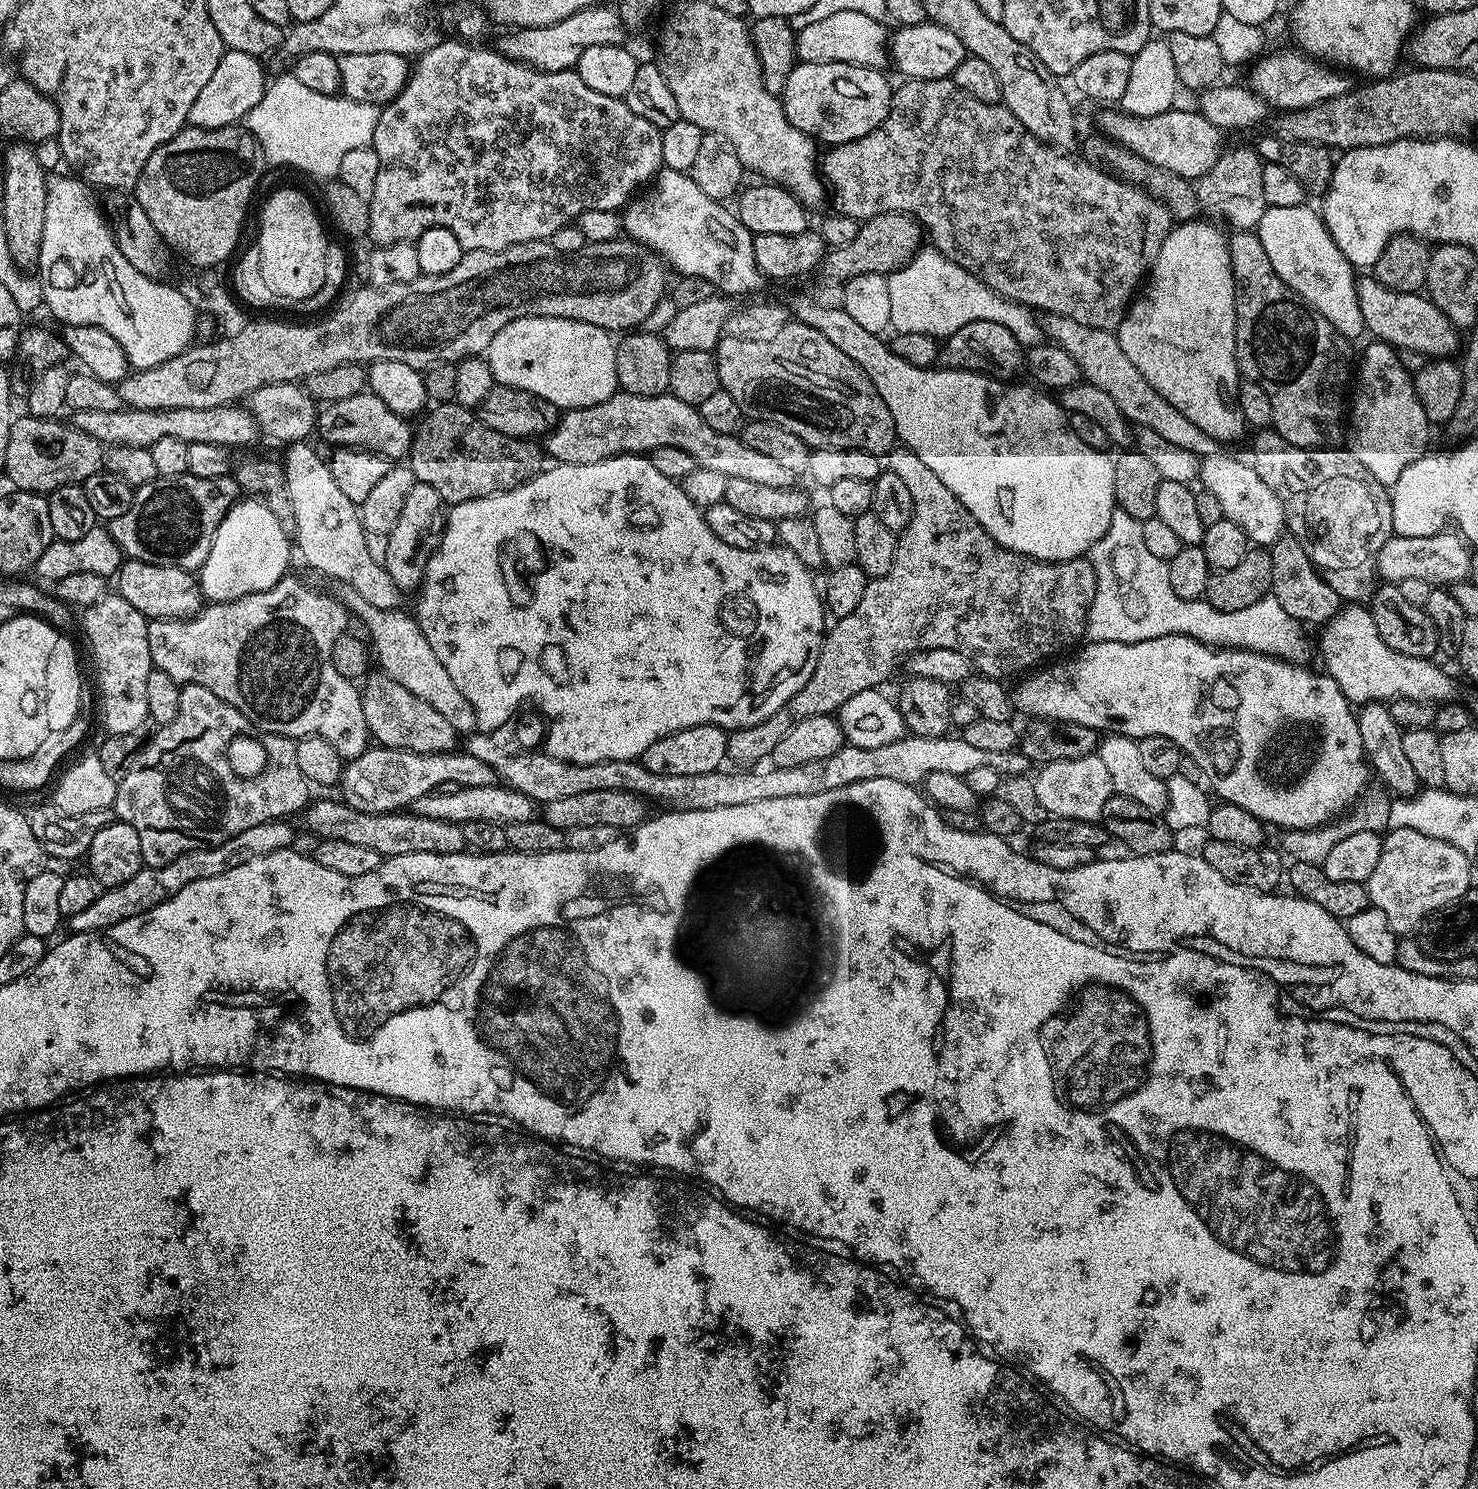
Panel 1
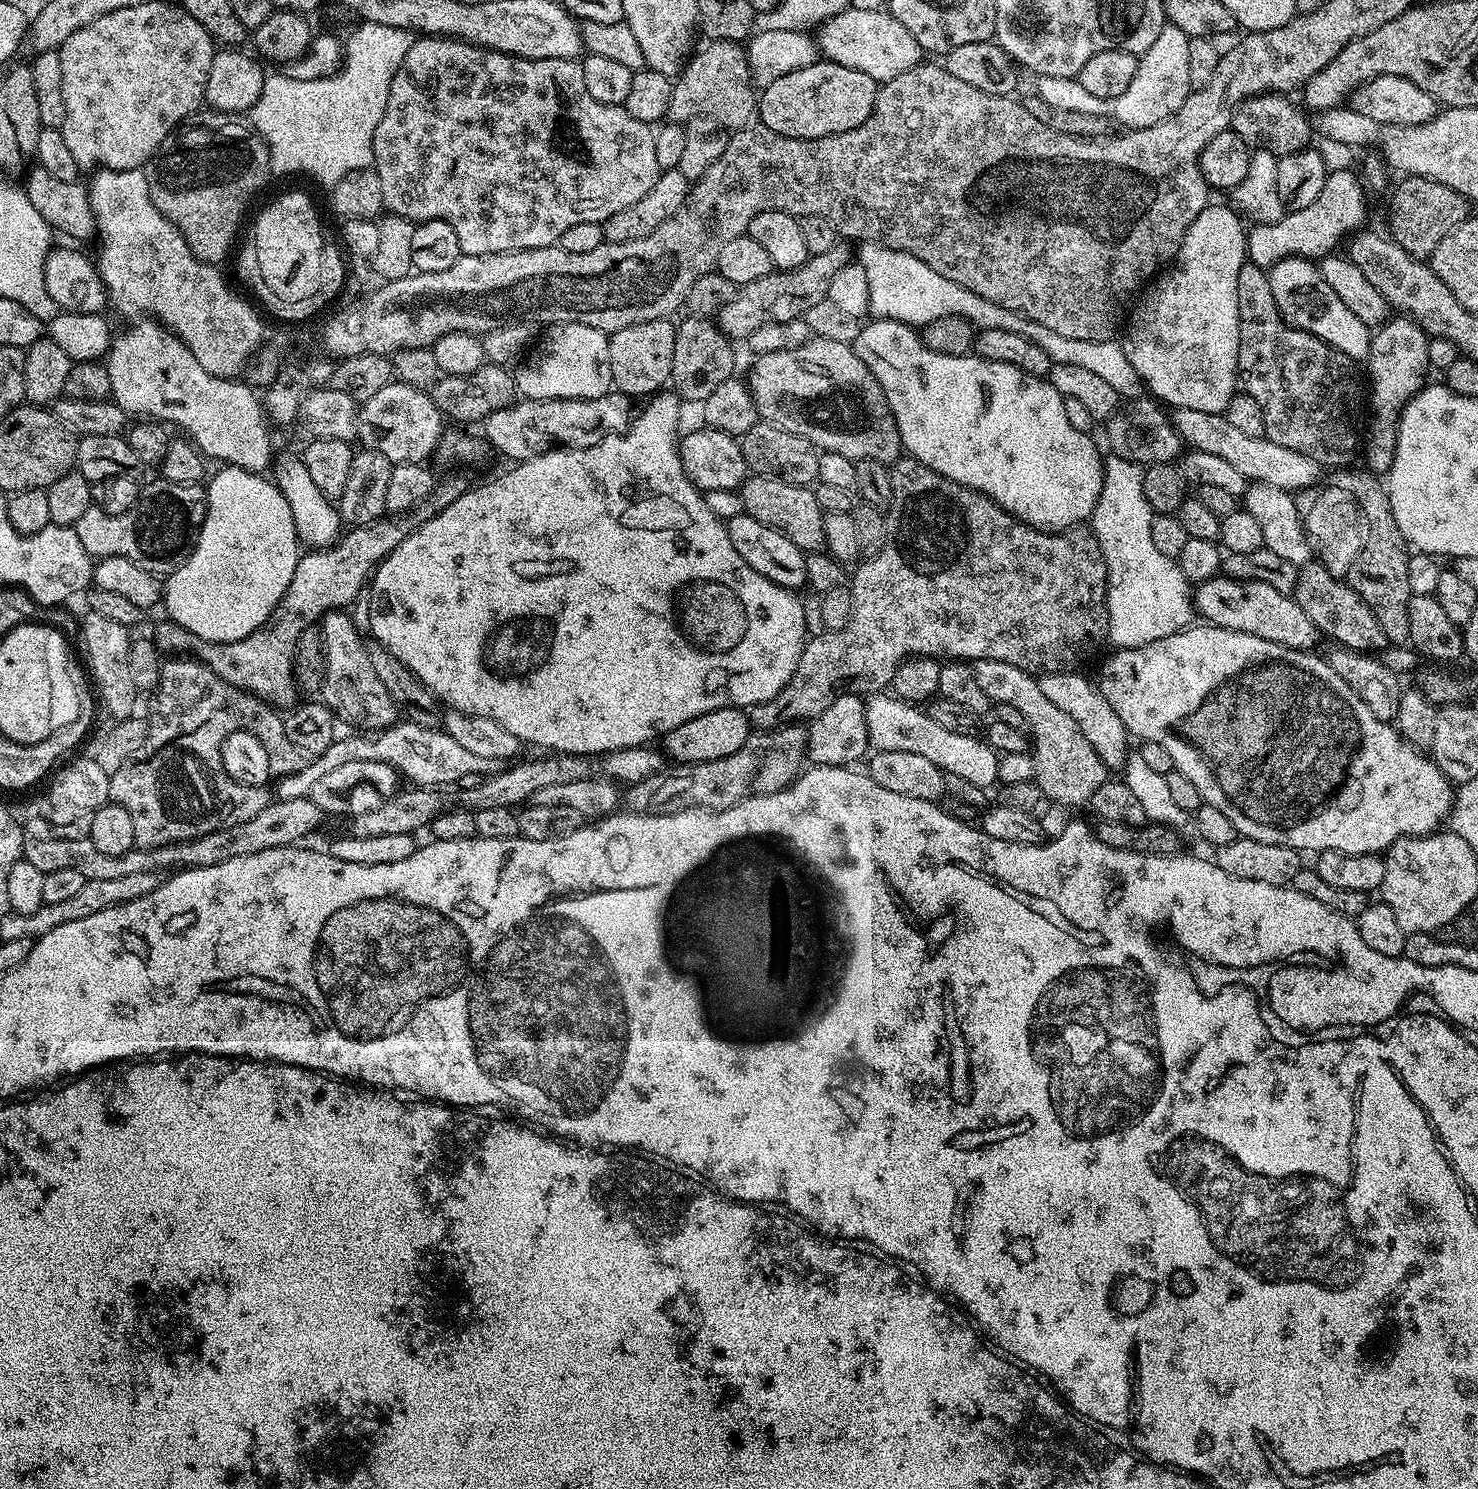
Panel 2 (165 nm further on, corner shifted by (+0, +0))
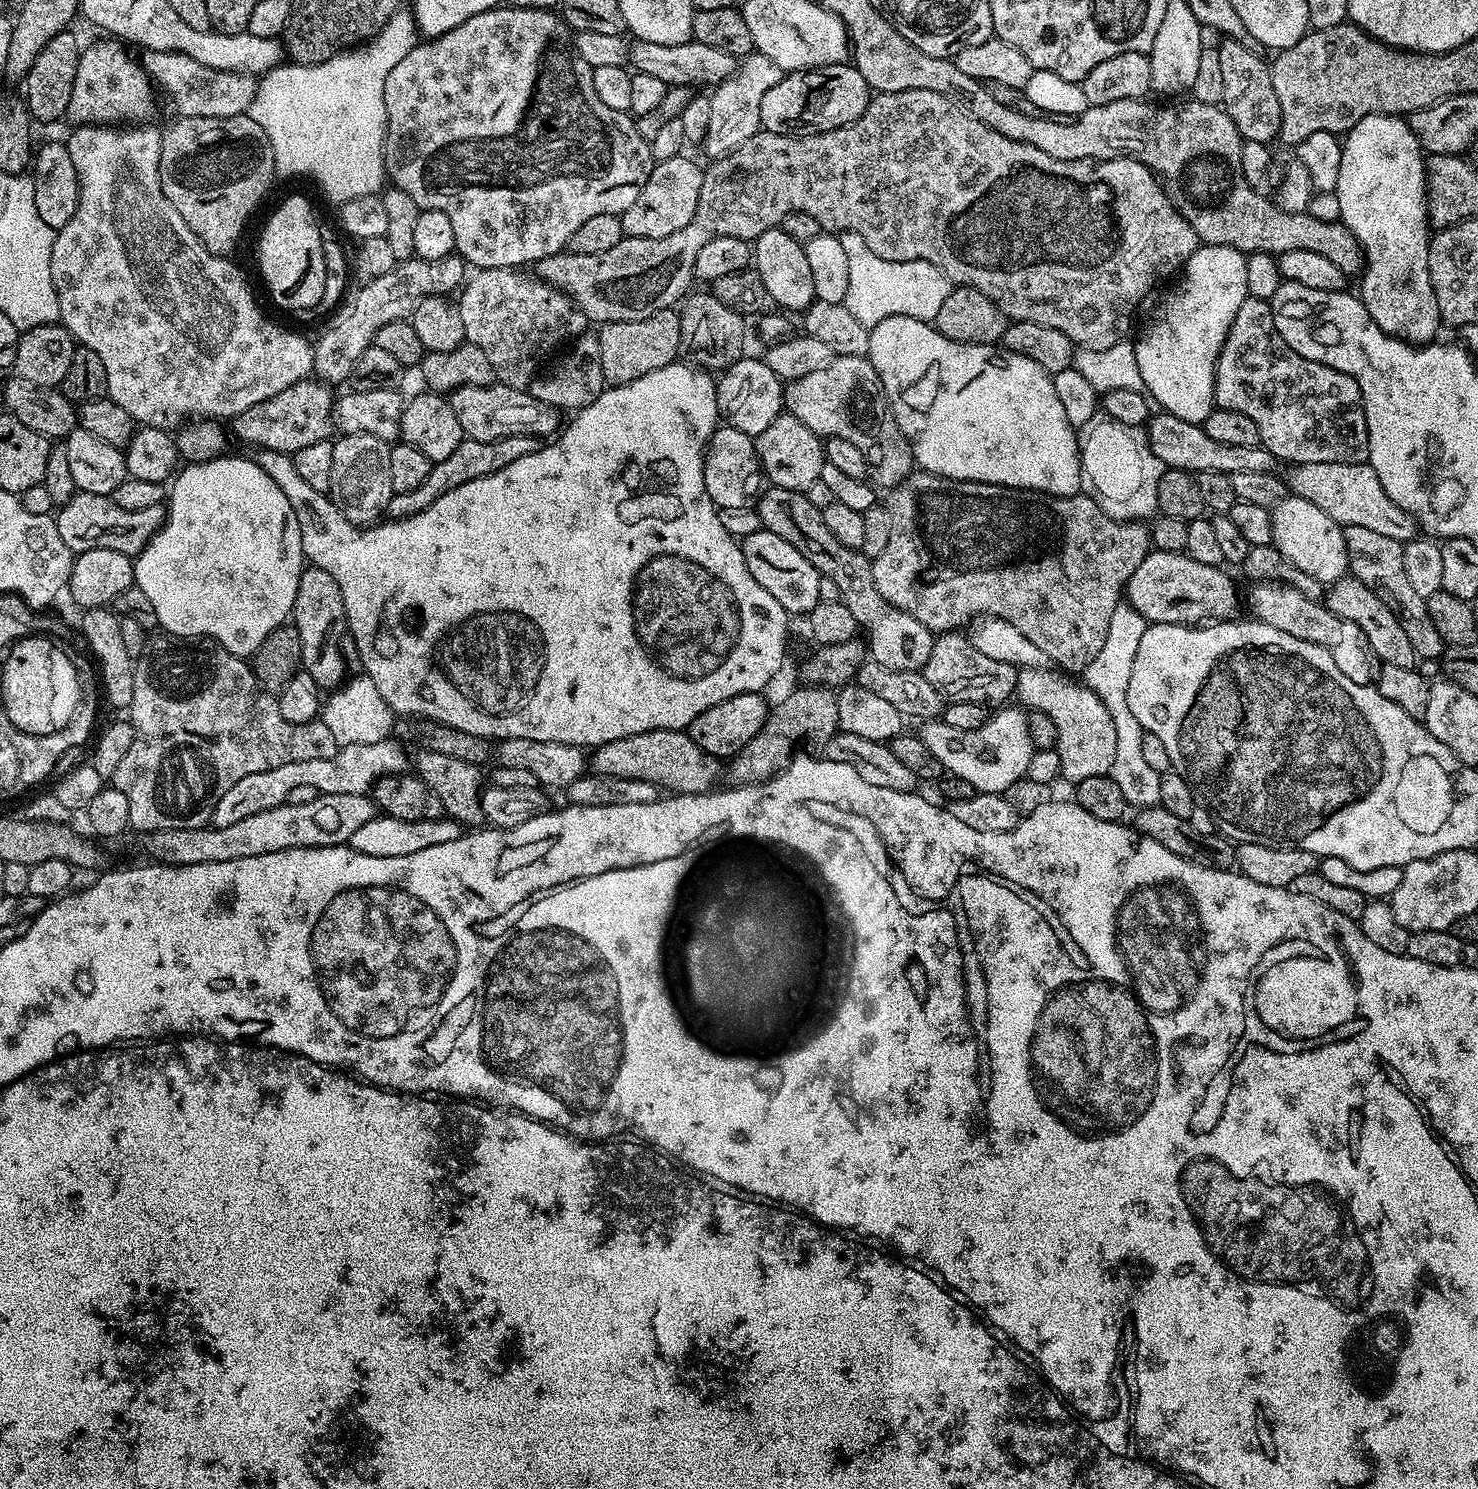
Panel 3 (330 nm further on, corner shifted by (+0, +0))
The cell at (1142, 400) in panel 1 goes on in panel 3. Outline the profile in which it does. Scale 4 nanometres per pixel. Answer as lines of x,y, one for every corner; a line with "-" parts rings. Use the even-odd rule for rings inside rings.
1306,462
1293,464
1287,469
1286,483
1291,495
1301,496
1314,506
1326,510
1334,522
1341,526
1366,526
1376,534
1386,534
1401,542
1415,540
1418,535
1418,521
1411,512
1402,510
1398,502
1386,494
1382,482
1371,464
1343,464
1342,462

